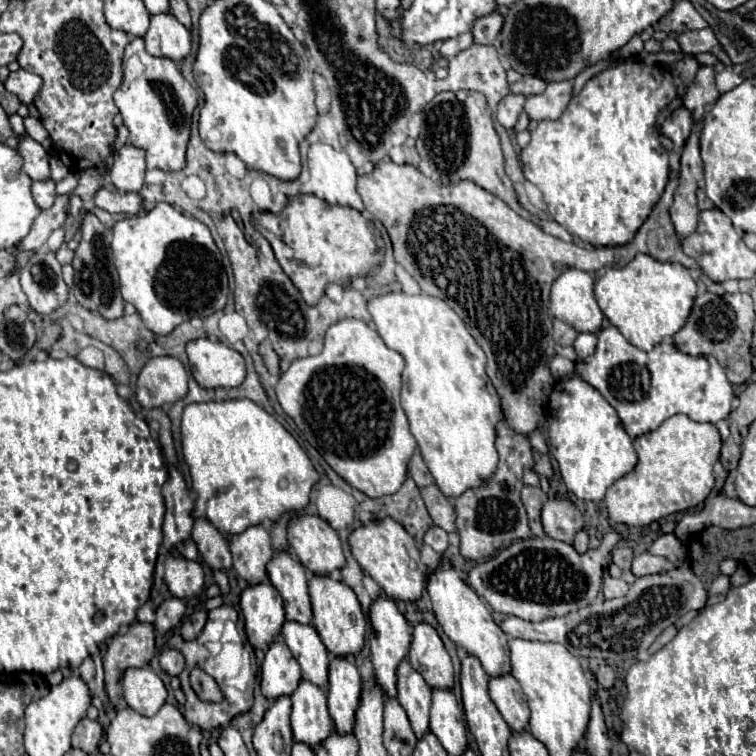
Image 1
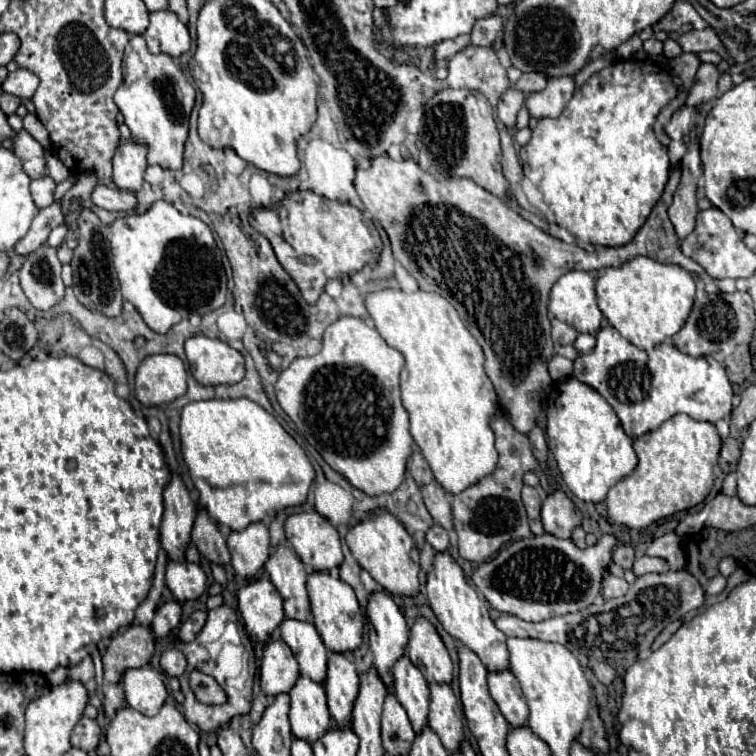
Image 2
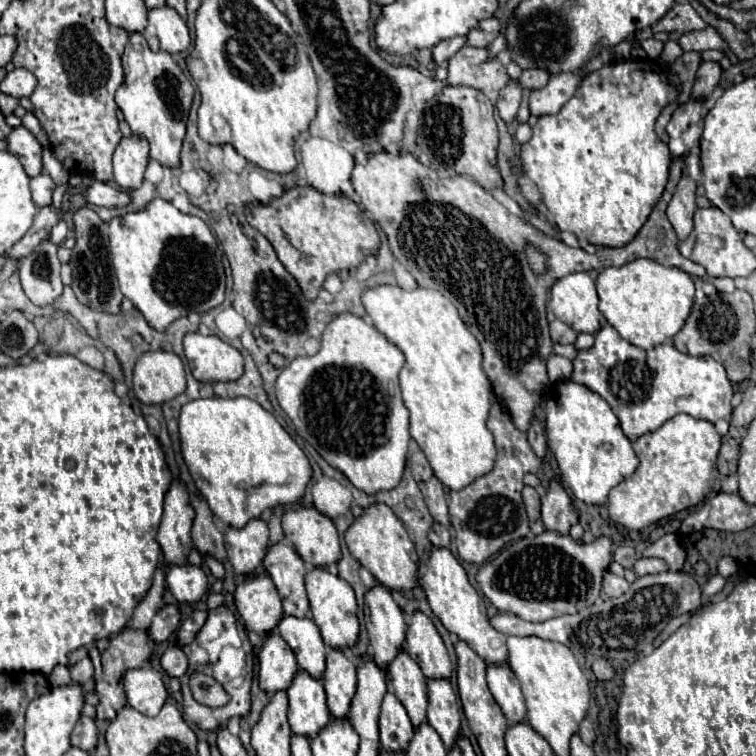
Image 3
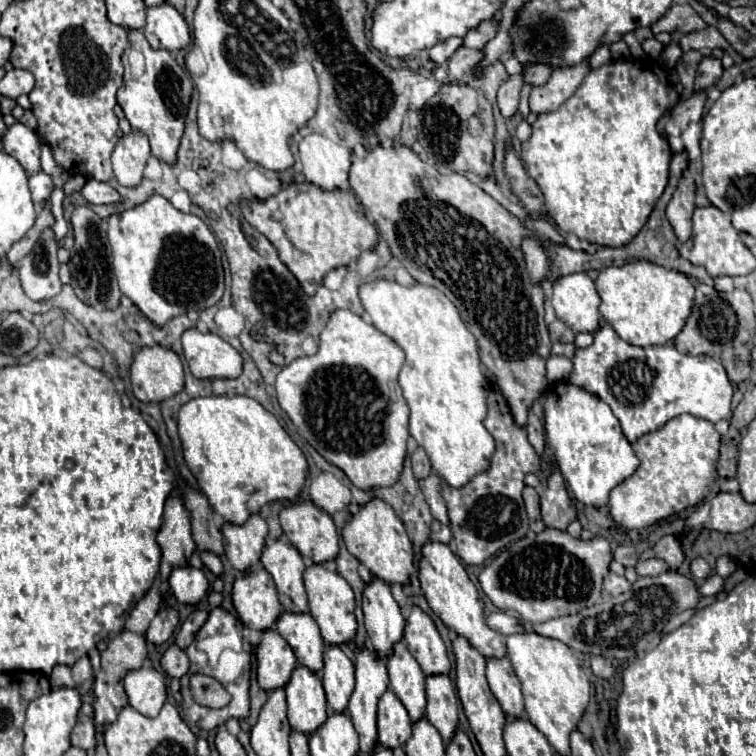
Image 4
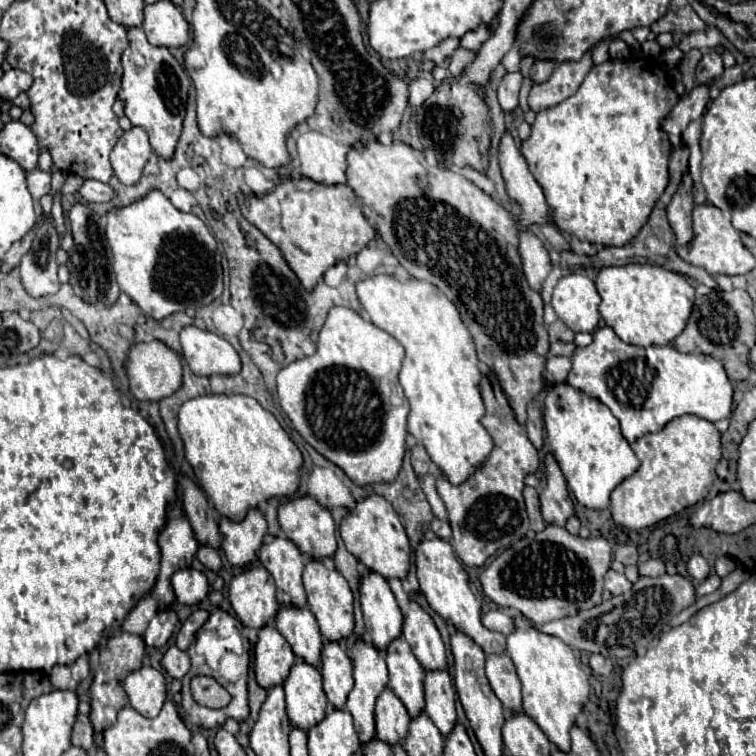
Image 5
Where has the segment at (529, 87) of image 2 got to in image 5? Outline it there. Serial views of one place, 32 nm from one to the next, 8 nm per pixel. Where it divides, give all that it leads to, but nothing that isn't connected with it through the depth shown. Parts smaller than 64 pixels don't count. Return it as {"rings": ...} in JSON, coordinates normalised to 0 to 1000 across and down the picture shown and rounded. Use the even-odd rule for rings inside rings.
{"rings":[[[709,79],[706,87],[701,90],[701,101],[706,108],[720,108],[720,106],[725,106],[725,101],[730,98],[733,90],[735,90],[733,79]]]}

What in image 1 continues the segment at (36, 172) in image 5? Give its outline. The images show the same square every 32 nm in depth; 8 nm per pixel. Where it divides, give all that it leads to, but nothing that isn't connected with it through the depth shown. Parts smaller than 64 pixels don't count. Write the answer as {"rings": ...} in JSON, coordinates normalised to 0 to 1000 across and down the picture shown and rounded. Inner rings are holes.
{"rings":[[[53,238],[53,241],[42,241],[42,259],[45,267],[50,270],[50,275],[66,275],[71,270],[74,262],[74,251],[71,251],[71,238]]]}

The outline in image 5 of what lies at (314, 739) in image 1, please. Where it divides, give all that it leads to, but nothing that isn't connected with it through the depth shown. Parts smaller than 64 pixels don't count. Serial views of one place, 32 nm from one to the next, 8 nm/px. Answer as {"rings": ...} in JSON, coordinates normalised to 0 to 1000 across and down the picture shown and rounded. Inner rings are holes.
{"rings":[[[394,870],[376,899],[376,915],[386,960],[407,966],[429,950],[434,926],[426,913],[426,892],[421,884]]]}

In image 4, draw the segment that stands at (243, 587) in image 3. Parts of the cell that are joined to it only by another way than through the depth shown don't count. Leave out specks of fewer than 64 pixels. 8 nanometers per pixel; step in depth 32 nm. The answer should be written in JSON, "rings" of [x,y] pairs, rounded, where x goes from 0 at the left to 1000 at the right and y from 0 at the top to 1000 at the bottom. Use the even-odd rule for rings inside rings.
{"rings":[[[349,751],[328,757],[325,762],[310,767],[307,799],[320,825],[344,836],[362,828],[365,817],[373,810],[360,762],[354,762]]]}

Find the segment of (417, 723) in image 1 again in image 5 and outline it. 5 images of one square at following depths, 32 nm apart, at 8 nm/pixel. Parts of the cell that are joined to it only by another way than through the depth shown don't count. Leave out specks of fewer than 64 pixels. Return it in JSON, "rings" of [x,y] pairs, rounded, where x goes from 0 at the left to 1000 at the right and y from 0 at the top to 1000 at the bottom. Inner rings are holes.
{"rings":[[[532,841],[513,852],[511,878],[516,892],[513,907],[534,929],[540,944],[553,947],[553,942],[561,937],[561,886],[556,884],[550,868],[545,868],[545,857],[540,857],[540,849],[534,849]]]}

